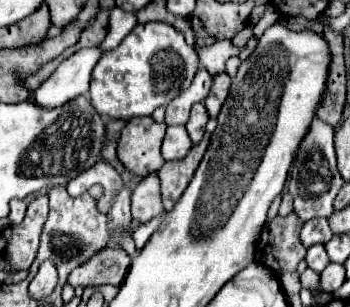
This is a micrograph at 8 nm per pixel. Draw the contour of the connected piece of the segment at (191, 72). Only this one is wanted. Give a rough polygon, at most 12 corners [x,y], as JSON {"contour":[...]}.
{"contour":[[163,22],[137,24],[91,76],[107,118],[151,116],[199,56]]}

